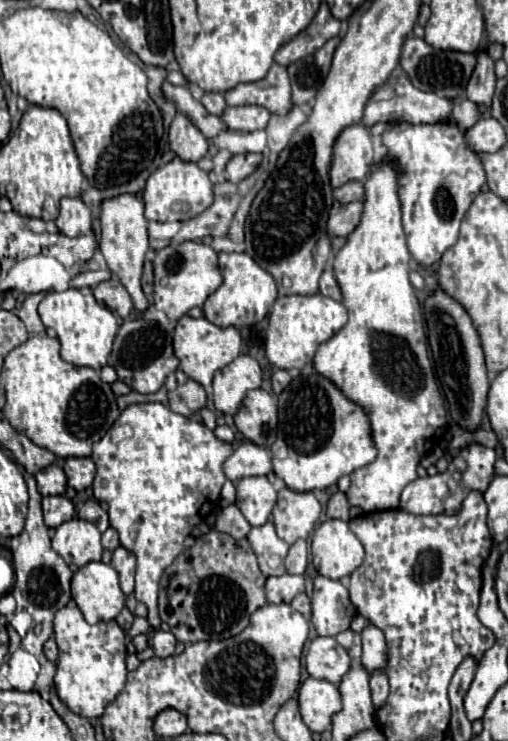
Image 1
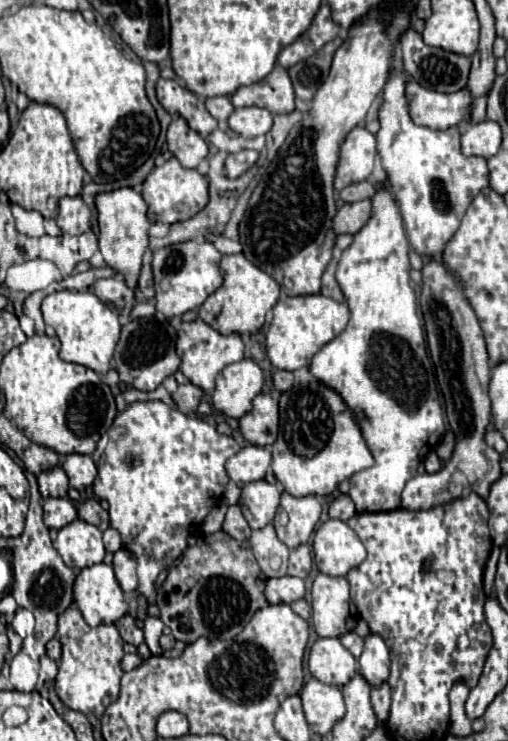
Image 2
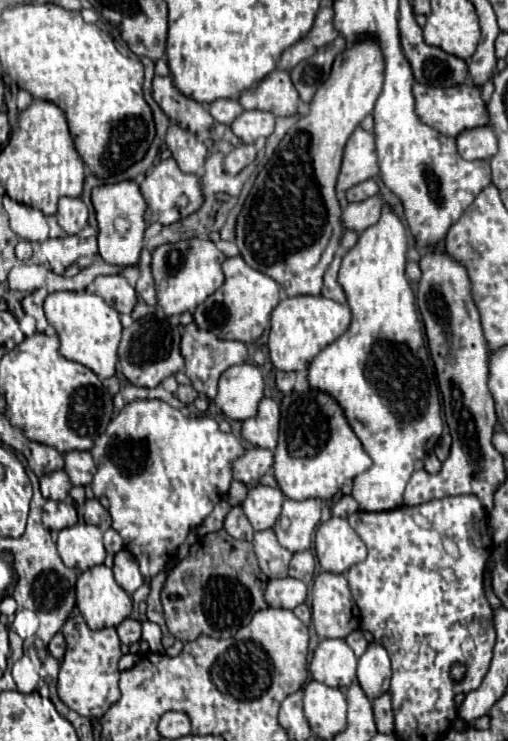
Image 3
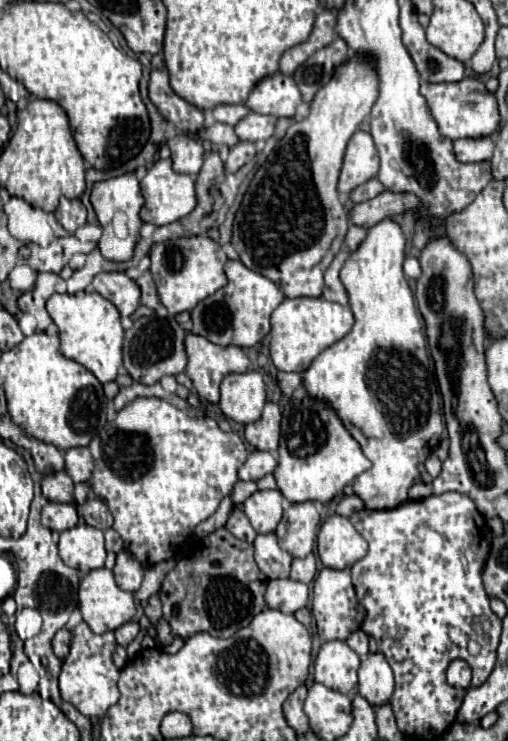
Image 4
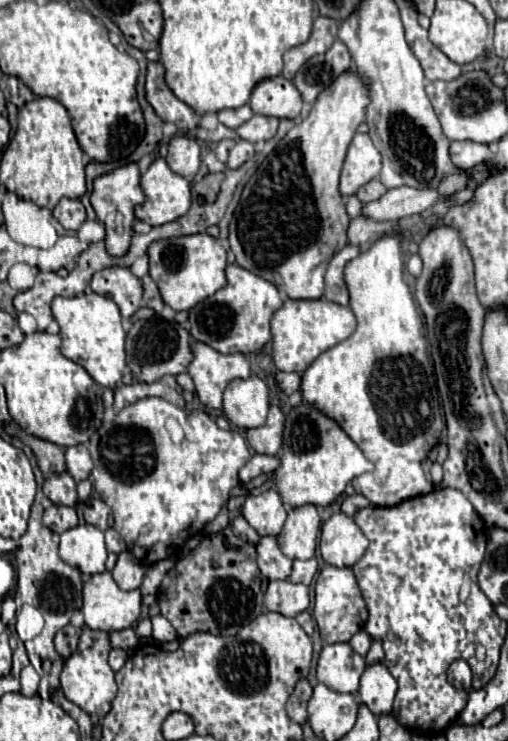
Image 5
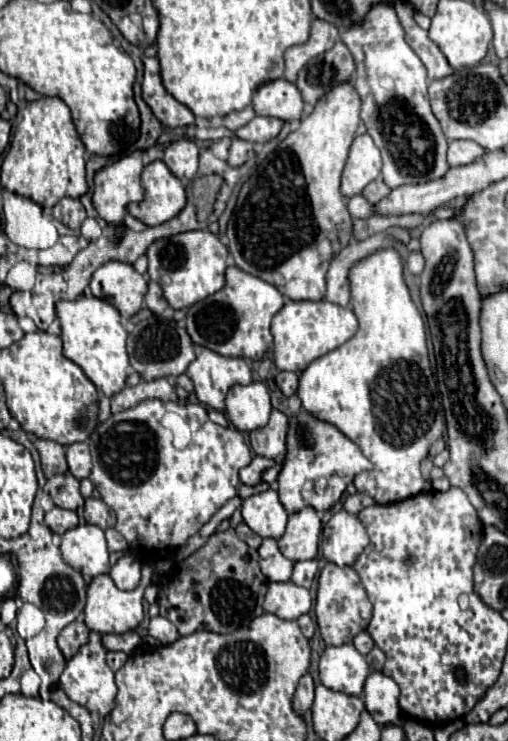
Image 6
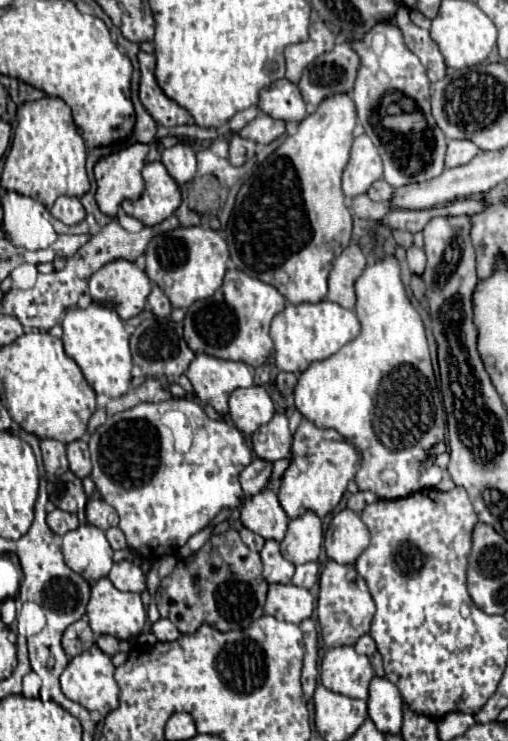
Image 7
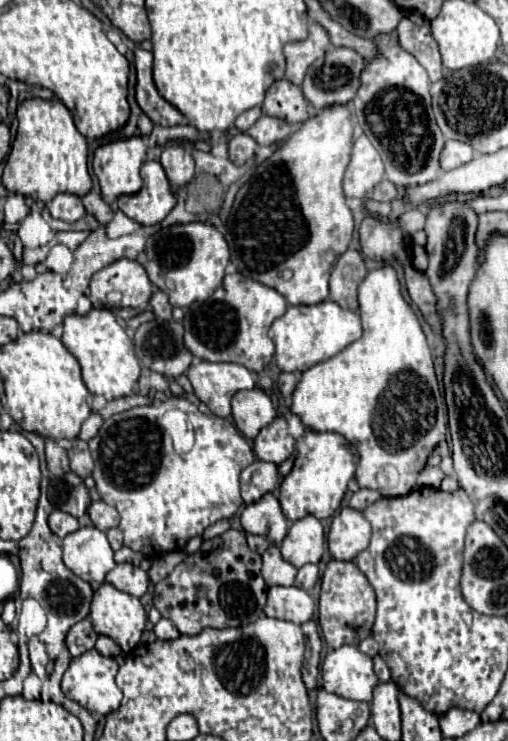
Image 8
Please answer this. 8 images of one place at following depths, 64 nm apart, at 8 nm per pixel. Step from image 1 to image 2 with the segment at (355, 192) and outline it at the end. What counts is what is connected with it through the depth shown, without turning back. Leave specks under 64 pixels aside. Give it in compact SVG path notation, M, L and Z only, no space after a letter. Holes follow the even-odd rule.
M358 182L358 184L350 184L346 188L342 188L340 198L344 202L358 202L358 200L366 200L374 194L374 184L370 182Z

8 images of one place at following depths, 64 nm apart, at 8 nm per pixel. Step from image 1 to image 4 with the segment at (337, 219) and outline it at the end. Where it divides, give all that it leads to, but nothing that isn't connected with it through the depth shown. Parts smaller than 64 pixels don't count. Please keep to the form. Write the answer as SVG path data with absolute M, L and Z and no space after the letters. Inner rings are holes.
M386 190L378 194L374 200L354 204L354 208L348 212L348 218L356 226L370 228L388 216L392 218L400 212L414 212L418 204L420 202L414 194L400 194L400 192Z

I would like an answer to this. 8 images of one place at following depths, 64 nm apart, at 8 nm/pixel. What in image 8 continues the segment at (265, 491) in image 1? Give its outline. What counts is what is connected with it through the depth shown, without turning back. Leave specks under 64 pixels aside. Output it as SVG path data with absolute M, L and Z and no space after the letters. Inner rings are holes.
M270 492L262 496L262 500L246 506L240 522L248 534L264 536L272 544L280 544L288 532L288 520L282 514L278 500Z

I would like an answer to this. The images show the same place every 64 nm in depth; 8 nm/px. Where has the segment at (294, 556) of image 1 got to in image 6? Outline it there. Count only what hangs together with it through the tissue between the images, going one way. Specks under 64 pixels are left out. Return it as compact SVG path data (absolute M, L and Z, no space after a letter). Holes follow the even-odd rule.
M304 560L304 562L296 562L294 564L294 572L292 572L292 582L304 588L310 588L314 582L314 576L318 572L318 562L316 560Z

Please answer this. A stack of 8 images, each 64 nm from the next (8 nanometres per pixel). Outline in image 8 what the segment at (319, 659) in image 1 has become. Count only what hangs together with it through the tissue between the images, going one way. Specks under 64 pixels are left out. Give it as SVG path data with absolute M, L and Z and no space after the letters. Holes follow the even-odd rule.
M342 646L326 654L322 662L322 688L348 700L370 702L372 688L378 684L372 658L356 646Z

